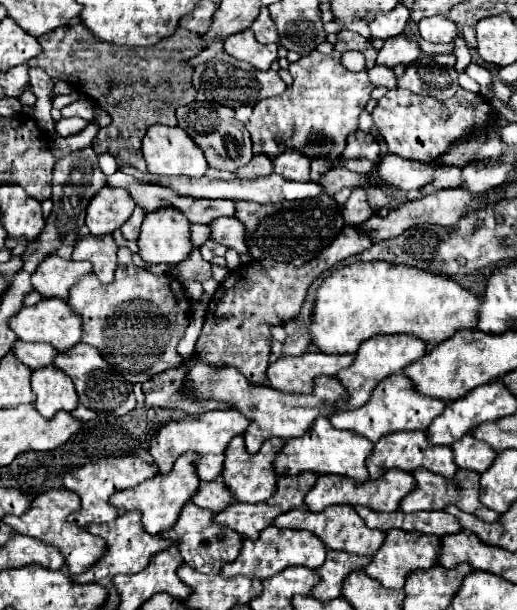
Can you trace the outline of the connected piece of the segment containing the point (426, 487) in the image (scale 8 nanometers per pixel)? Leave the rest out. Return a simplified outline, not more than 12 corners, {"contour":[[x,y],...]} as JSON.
{"contour":[[425,468],[399,510],[463,512],[493,522],[499,514],[479,502],[479,474],[457,470],[445,480]]}

